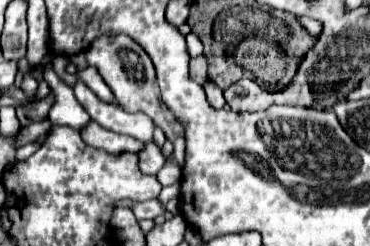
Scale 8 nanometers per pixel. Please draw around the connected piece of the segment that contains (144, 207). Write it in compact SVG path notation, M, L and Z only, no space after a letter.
M152 199L152 201L144 201L144 203L136 203L132 207L132 211L134 211L136 219L142 221L142 219L156 219L156 217L164 215L166 209L158 199Z

